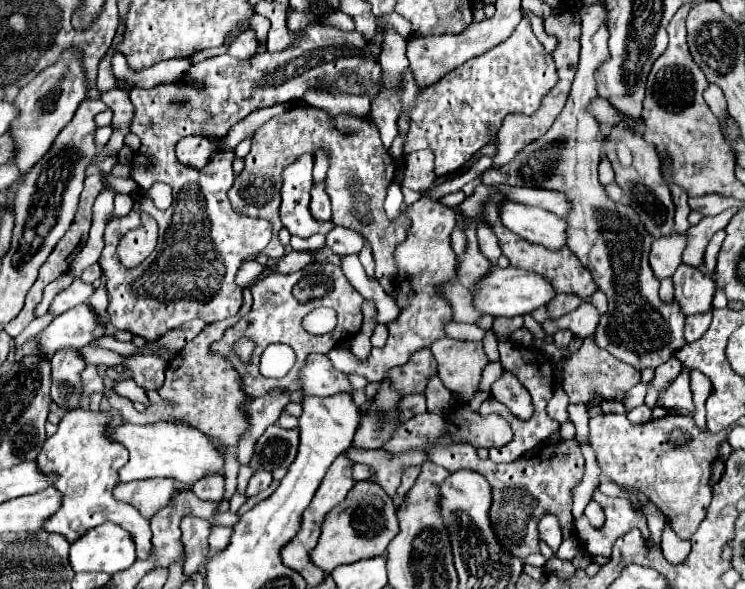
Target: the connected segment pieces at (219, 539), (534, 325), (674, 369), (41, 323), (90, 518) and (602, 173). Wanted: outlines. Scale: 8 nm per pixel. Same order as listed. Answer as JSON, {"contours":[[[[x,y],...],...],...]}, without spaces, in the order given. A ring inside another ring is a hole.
{"contours":[[[[213,527],[211,531],[211,537],[209,537],[209,545],[211,545],[211,551],[213,553],[219,553],[223,551],[227,545],[229,545],[229,539],[231,539],[233,531],[227,529],[227,527]]],[[[531,314],[524,315],[523,319],[524,326],[527,327],[530,332],[532,332],[535,339],[545,338],[546,334],[543,331],[543,327],[541,327],[541,324],[537,323],[537,321],[533,321],[533,317],[531,317]]],[[[673,355],[667,363],[663,363],[661,367],[657,367],[655,369],[655,379],[653,379],[653,387],[657,389],[657,391],[663,391],[663,389],[667,389],[669,387],[669,383],[681,373],[681,369],[683,369],[683,365],[681,365],[681,361]]],[[[47,313],[47,315],[43,315],[43,317],[39,317],[39,319],[33,319],[25,329],[23,329],[23,333],[21,335],[17,335],[15,337],[15,345],[19,347],[21,343],[25,343],[29,337],[35,337],[35,335],[39,335],[43,329],[45,329],[45,325],[51,321],[53,317]]],[[[75,407],[65,413],[65,417],[59,423],[59,429],[53,437],[49,437],[37,457],[39,469],[51,471],[59,475],[59,481],[55,487],[63,493],[63,505],[47,525],[43,525],[45,531],[61,533],[67,541],[77,541],[83,533],[89,529],[113,521],[121,527],[129,527],[129,533],[135,537],[137,545],[137,559],[149,559],[153,551],[151,543],[151,527],[141,513],[137,513],[135,507],[117,501],[113,497],[113,487],[119,481],[119,469],[127,463],[129,453],[127,449],[109,437],[111,429],[111,413],[107,411],[91,411],[83,407]]],[[[601,159],[601,163],[599,163],[599,181],[601,181],[601,185],[615,183],[613,169],[611,169],[611,163],[607,159]]]]}

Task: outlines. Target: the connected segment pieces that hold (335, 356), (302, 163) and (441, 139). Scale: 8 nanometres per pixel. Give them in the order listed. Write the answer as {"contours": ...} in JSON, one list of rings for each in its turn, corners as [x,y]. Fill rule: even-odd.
{"contours":[[[[423,195],[417,203],[405,209],[405,215],[411,219],[407,229],[407,237],[395,249],[395,263],[399,267],[399,275],[395,279],[395,289],[399,297],[395,303],[401,313],[395,321],[387,323],[389,337],[383,349],[371,349],[371,355],[361,361],[357,359],[349,347],[335,347],[327,357],[331,359],[337,371],[365,377],[369,383],[381,381],[381,377],[399,365],[405,365],[409,357],[425,347],[431,347],[433,341],[447,337],[445,325],[453,321],[453,309],[443,297],[443,287],[447,283],[455,283],[457,279],[457,255],[451,247],[451,233],[457,227],[455,211],[433,201],[429,195]]],[[[313,153],[301,155],[297,161],[283,169],[281,185],[281,223],[289,229],[291,235],[311,237],[315,233],[327,235],[335,225],[331,221],[317,221],[309,211],[309,189],[313,183]]],[[[527,17],[515,27],[513,35],[493,47],[491,51],[469,59],[461,67],[449,71],[445,77],[431,85],[419,85],[413,77],[411,69],[405,69],[401,85],[399,85],[399,101],[401,101],[401,115],[409,115],[409,131],[405,133],[403,151],[409,155],[419,149],[431,149],[435,153],[435,173],[437,177],[463,167],[483,145],[489,143],[491,137],[497,135],[499,127],[503,125],[507,115],[533,115],[539,107],[543,97],[557,85],[557,69],[551,55],[545,53],[543,45],[531,31],[531,23]]]]}

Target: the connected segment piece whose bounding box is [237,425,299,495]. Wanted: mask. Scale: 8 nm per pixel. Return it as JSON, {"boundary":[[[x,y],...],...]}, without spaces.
{"boundary":[[[271,425],[259,437],[251,463],[239,467],[239,485],[237,491],[243,495],[247,489],[247,481],[259,469],[273,471],[277,467],[289,467],[297,455],[299,447],[299,431],[283,429],[279,425]]]}

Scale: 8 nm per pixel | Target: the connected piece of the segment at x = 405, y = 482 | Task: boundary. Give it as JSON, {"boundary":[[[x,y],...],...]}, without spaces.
{"boundary":[[[409,467],[409,469],[405,469],[405,473],[403,473],[403,479],[401,479],[401,485],[399,485],[399,489],[397,489],[397,495],[399,497],[405,497],[407,495],[407,491],[415,485],[415,481],[417,481],[417,477],[419,477],[419,467]]]}

